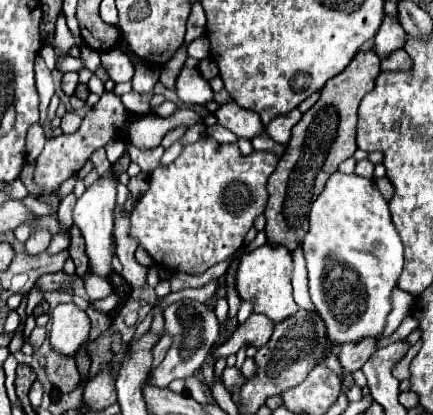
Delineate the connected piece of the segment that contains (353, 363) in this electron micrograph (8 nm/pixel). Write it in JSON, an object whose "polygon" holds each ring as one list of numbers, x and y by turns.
{"polygon":[[367,338,363,342,357,342,357,344,347,344,347,346,341,346,341,352,337,354,339,362,341,362,341,368,343,368,343,378,355,370,359,370,369,358,371,354,377,350,375,348,375,342,373,338]]}

